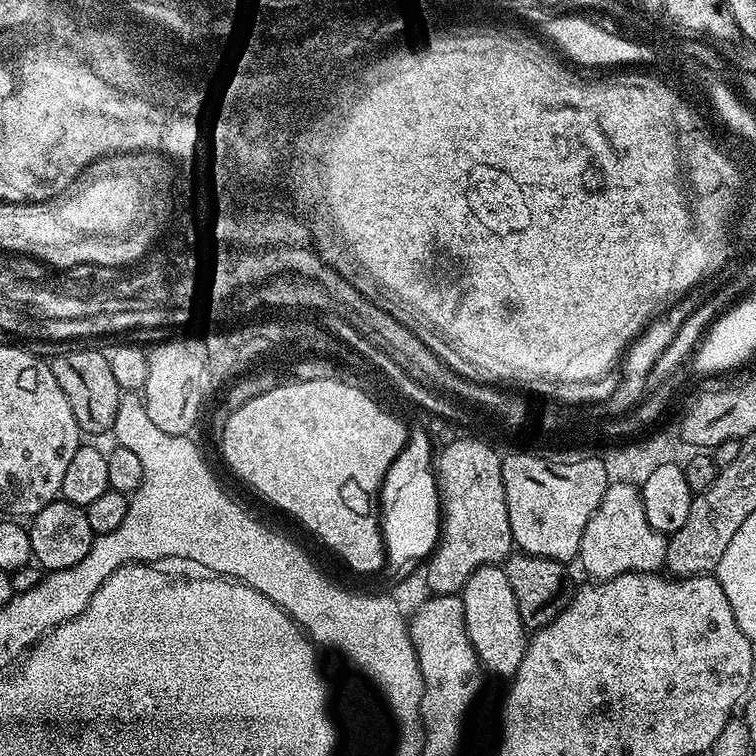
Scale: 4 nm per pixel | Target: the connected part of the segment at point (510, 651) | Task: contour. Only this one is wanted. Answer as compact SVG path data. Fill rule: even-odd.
M487 564L474 570L474 574L470 574L464 584L462 599L468 640L481 665L496 676L515 676L520 670L524 651L528 648L529 637L522 622L522 614L518 614L518 598L514 598L510 578L503 567L500 564Z

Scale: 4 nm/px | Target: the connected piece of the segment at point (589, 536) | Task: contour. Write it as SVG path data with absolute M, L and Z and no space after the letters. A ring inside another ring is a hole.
M609 483L598 510L586 522L578 553L578 564L593 581L609 580L627 572L656 572L665 567L669 537L654 530L646 518L644 497L634 484Z

